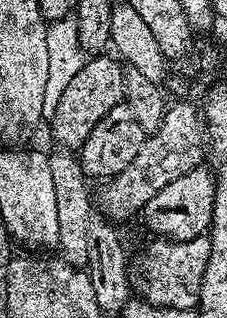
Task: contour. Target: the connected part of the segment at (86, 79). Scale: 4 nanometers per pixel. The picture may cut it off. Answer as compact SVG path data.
M93 56L85 60L79 72L72 77L71 84L63 91L59 106L51 119L53 138L58 147L74 152L80 151L87 136L91 136L91 128L111 112L120 102L125 101L125 71L116 57Z

